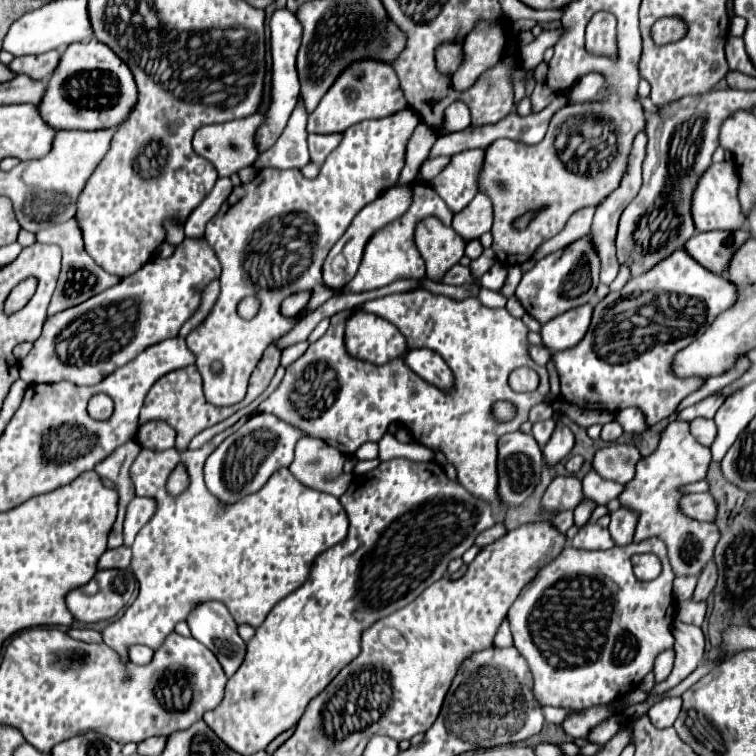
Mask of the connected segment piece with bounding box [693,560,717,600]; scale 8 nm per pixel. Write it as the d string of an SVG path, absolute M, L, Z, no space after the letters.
M713 560L707 564L707 568L703 568L703 574L699 574L699 582L697 582L693 600L705 600L711 594L711 590L715 588L715 582L717 582L717 566Z

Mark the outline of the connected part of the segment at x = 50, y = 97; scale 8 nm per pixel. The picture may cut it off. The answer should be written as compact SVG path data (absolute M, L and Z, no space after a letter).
M91 40L71 44L63 52L59 66L47 80L47 90L37 110L43 122L49 122L55 130L103 130L119 126L135 102L137 86L127 64L119 60L109 46Z

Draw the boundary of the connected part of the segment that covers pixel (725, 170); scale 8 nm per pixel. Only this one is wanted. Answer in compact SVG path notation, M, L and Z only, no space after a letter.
M725 160L719 164L711 164L703 178L699 178L699 186L695 188L695 198L691 198L691 216L695 222L697 232L709 232L709 230L741 230L745 226L745 214L739 206L739 178L735 164Z

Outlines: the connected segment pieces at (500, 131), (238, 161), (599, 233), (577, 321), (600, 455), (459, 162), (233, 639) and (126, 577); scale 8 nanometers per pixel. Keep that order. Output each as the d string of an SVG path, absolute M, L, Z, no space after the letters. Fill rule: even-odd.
M557 96L543 112L539 114L529 114L529 116L517 116L515 112L509 114L507 118L503 118L501 122L493 124L493 126L485 126L481 128L481 140L483 144L491 144L493 140L505 136L505 138L511 138L511 140L517 140L517 142L523 142L523 144L537 144L543 140L545 132L547 132L547 126L549 126L549 120L551 120L551 114L565 106L567 104L567 98L563 96Z
M251 114L247 118L241 120L229 120L225 124L211 124L211 126L203 126L195 132L193 138L193 148L197 154L201 154L203 158L207 158L209 162L213 162L217 166L219 176L231 176L233 172L251 166L251 162L255 162L257 158L257 150L255 150L255 130L261 126L263 122L263 114ZM237 144L243 144L245 148L237 148Z
M639 132L635 142L633 142L633 150L631 150L631 156L629 156L629 170L627 174L623 176L621 180L621 186L611 192L599 206L597 206L597 212L595 212L595 218L593 218L593 226L591 226L591 232L589 232L589 238L591 238L591 244L595 246L595 252L599 254L599 260L601 260L601 282L603 284L611 284L619 272L619 262L617 262L617 256L615 256L615 234L617 234L617 222L619 222L619 216L621 212L625 210L625 206L635 198L635 194L639 192L641 188L641 162L645 158L645 144L647 144L647 136L645 132Z
M579 306L575 310L567 310L567 314L555 316L551 322L541 326L541 340L551 352L567 350L585 336L591 322L593 306Z
M609 444L595 452L593 466L603 478L627 484L635 476L635 466L639 458L641 452L631 444Z
M481 150L459 152L451 158L451 164L437 178L431 180L435 192L447 202L453 212L463 210L479 192L477 180L483 166L483 158L485 152Z
M209 600L191 610L187 624L191 634L217 656L227 678L233 676L245 658L245 642L237 634L229 610L221 602Z
M131 568L99 570L89 584L67 594L67 608L75 620L93 624L113 618L133 596L135 576Z

